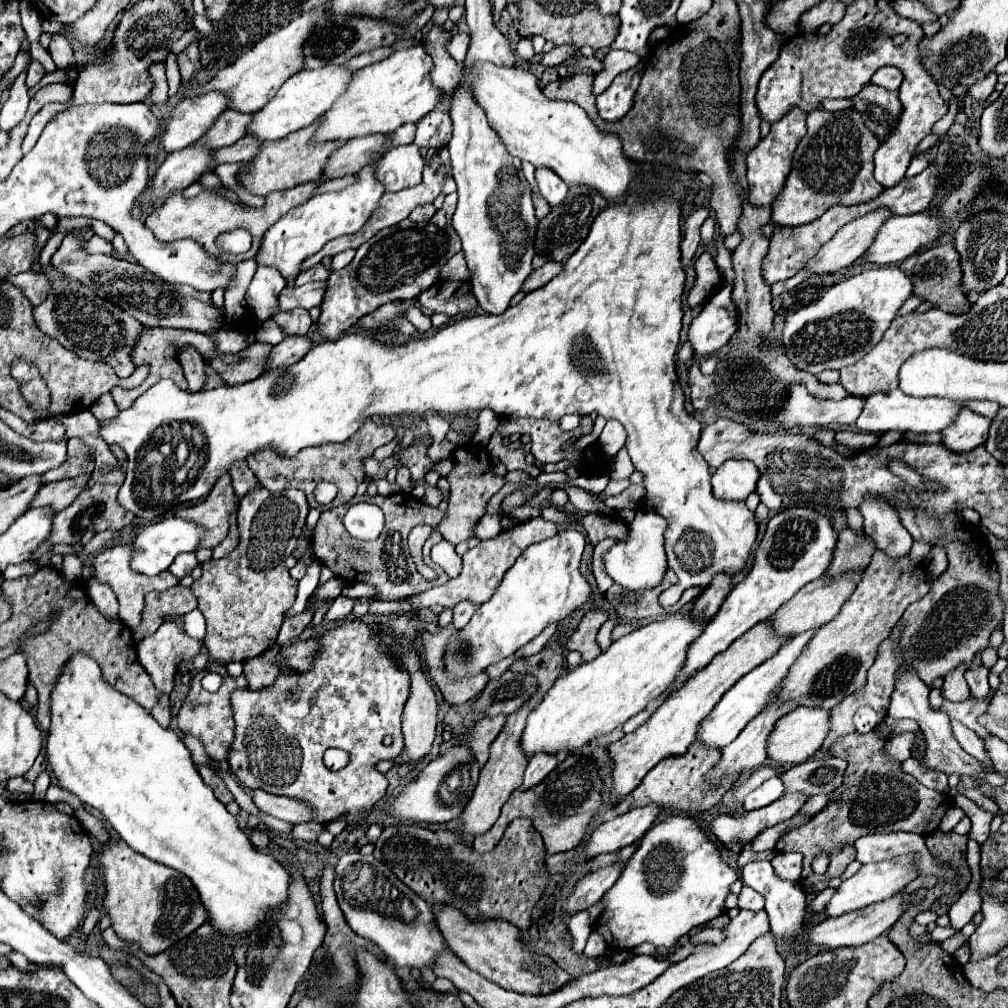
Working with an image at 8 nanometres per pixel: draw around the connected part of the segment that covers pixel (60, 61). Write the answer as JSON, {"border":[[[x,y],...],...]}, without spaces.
{"border":[[[57,33],[53,35],[53,41],[49,45],[49,53],[51,53],[57,69],[61,69],[61,71],[67,73],[71,67],[77,67],[77,61],[75,61],[75,55],[73,55],[73,45]]]}

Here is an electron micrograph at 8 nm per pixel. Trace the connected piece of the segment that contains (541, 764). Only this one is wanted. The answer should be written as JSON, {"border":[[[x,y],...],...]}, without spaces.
{"border":[[[537,753],[529,759],[525,775],[523,775],[523,785],[519,789],[531,789],[535,785],[539,785],[557,765],[557,757],[555,755],[547,755],[547,753]]]}

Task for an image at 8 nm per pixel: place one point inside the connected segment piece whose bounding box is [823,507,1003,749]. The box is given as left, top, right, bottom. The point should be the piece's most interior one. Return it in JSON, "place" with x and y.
{"place":[952,623]}

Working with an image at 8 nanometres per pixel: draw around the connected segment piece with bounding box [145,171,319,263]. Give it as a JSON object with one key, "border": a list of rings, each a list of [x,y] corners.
{"border":[[[213,171],[205,173],[201,183],[207,187],[205,193],[197,195],[192,198],[184,198],[181,193],[175,193],[168,199],[161,207],[157,207],[153,211],[151,217],[147,217],[145,225],[153,231],[153,235],[159,239],[159,241],[177,241],[177,239],[195,239],[197,243],[201,243],[205,247],[205,251],[209,255],[217,255],[217,247],[215,247],[215,239],[221,235],[221,233],[227,233],[227,231],[233,231],[237,227],[243,227],[247,229],[251,235],[253,235],[253,245],[247,253],[241,253],[241,255],[231,255],[231,253],[221,253],[219,259],[221,261],[231,261],[231,263],[239,263],[239,261],[245,261],[245,259],[251,259],[257,249],[259,249],[259,241],[263,237],[263,233],[279,219],[283,217],[289,209],[305,203],[315,187],[319,183],[305,183],[305,185],[299,185],[299,187],[293,187],[293,189],[287,189],[287,191],[277,191],[277,193],[269,193],[267,201],[265,201],[265,207],[249,207],[249,209],[243,209],[241,205],[237,203],[231,203],[227,201],[225,197],[221,195],[215,195],[211,193],[213,187],[221,185],[221,181],[217,179],[217,175]]]}

